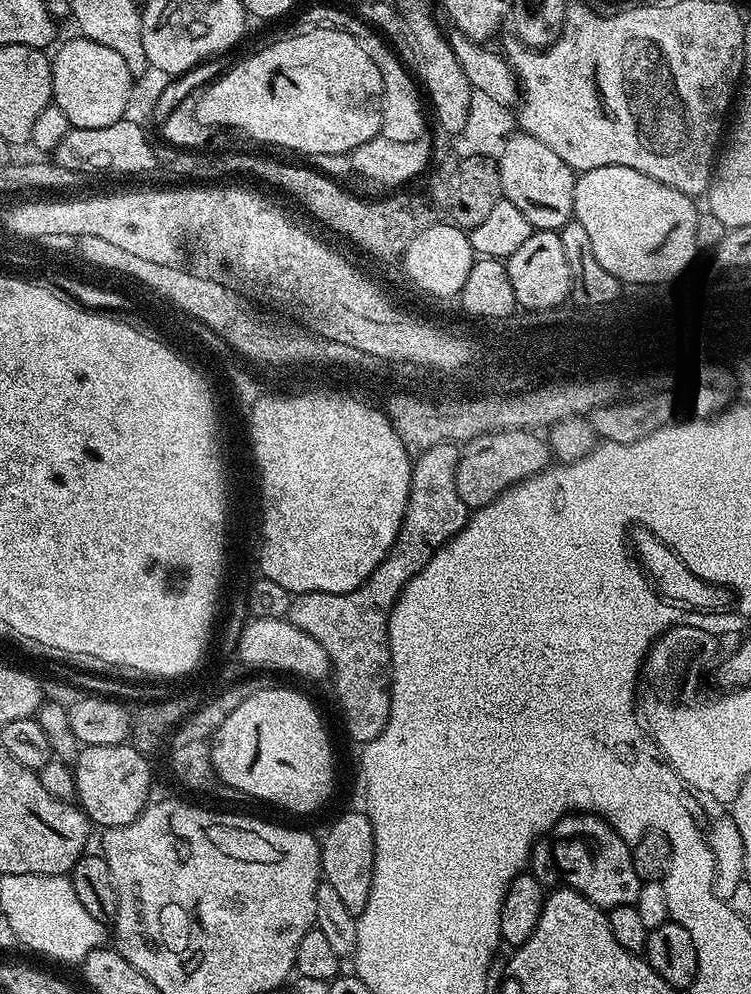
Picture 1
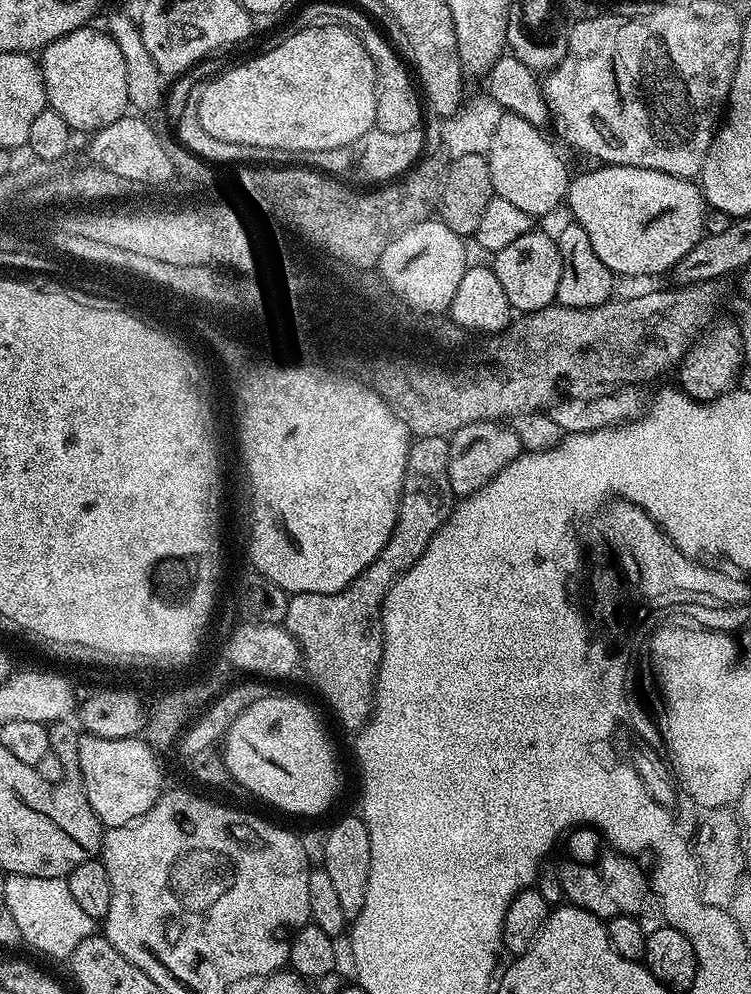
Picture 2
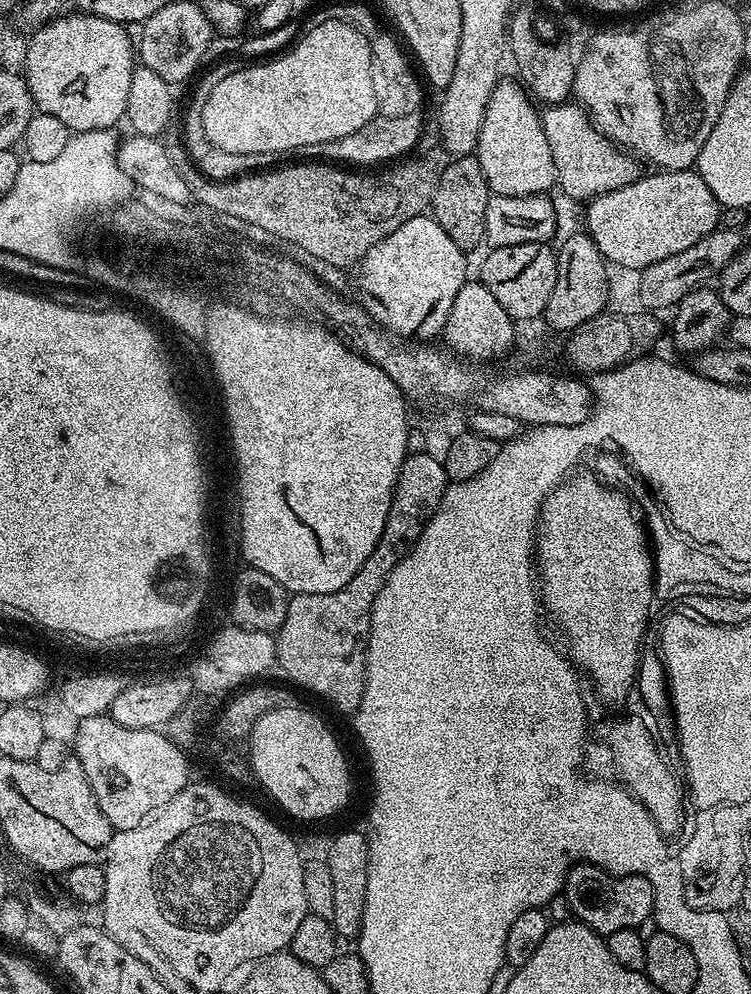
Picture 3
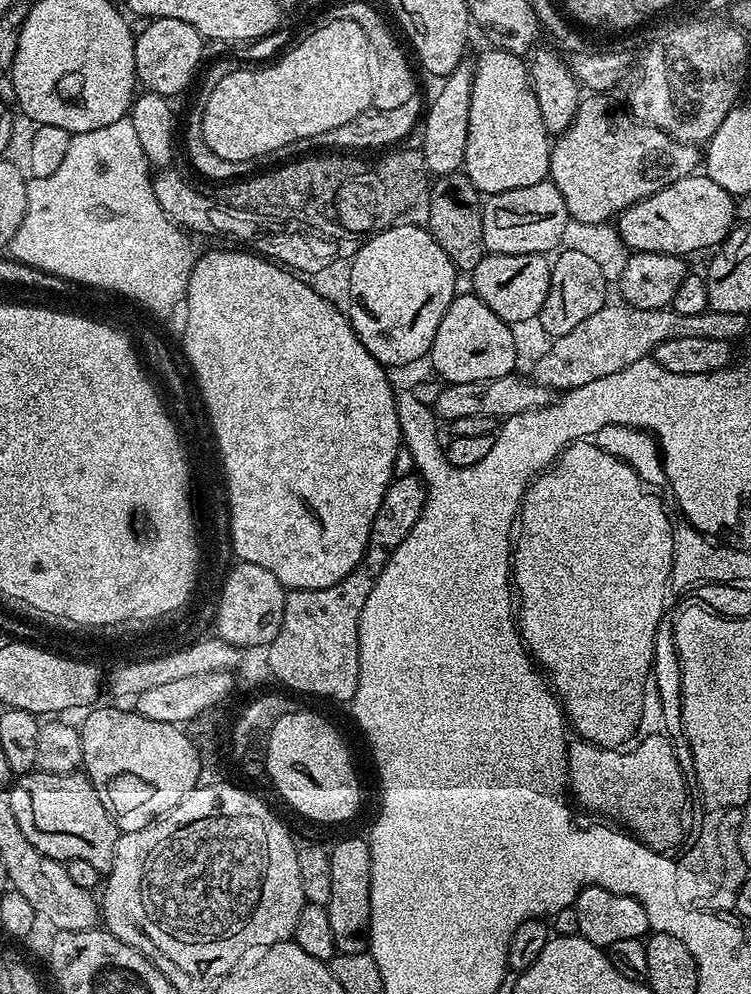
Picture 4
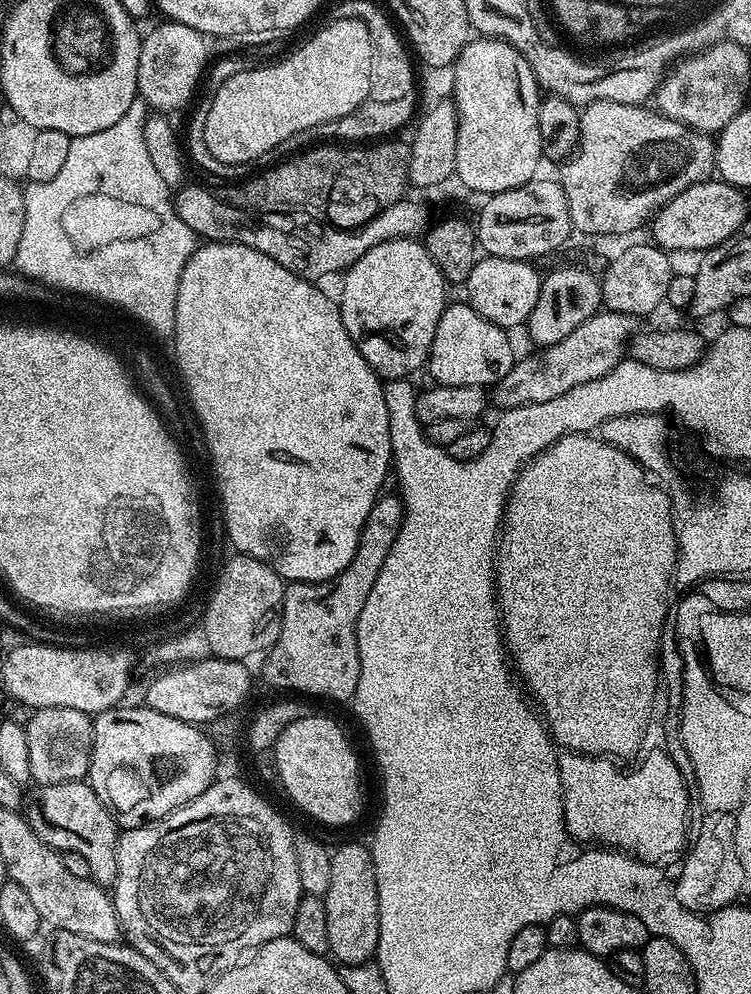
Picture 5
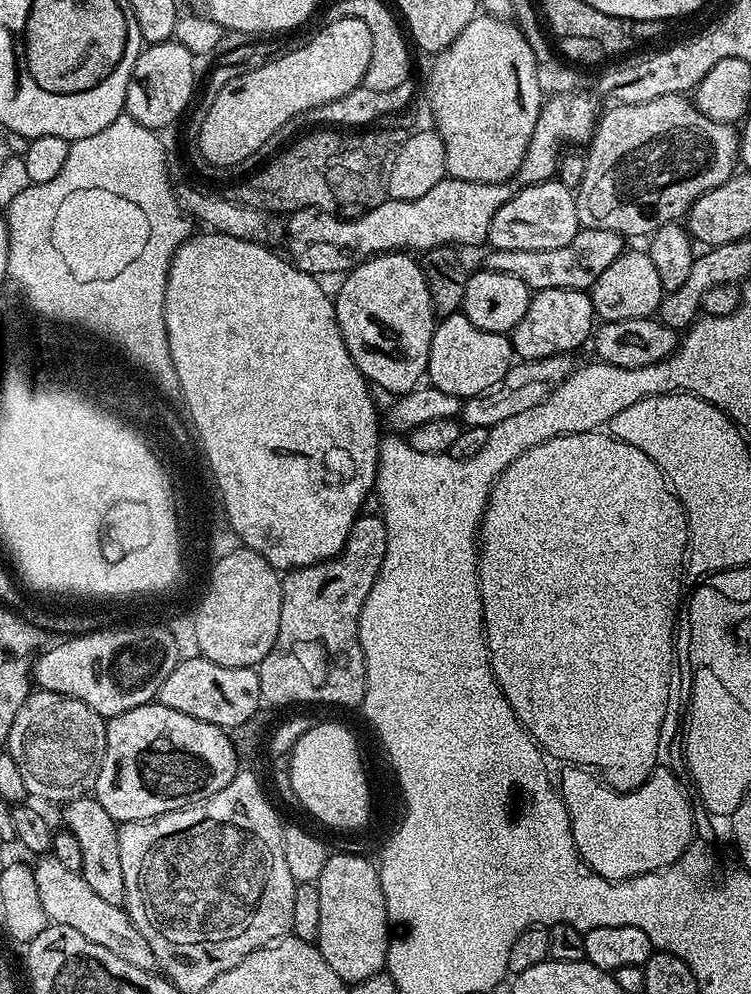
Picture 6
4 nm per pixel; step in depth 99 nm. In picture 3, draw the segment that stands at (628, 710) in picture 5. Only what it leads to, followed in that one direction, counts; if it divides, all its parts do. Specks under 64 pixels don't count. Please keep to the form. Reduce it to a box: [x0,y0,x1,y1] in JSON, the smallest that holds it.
[534,474,648,695]

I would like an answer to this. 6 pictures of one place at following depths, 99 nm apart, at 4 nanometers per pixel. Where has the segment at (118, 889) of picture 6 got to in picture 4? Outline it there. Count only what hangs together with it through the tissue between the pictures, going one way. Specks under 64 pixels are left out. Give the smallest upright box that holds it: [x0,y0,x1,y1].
[8,770,121,874]

